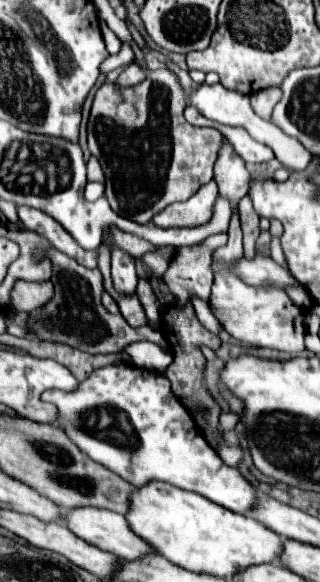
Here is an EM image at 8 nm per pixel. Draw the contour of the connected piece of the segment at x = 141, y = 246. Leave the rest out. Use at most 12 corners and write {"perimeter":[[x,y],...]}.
{"perimeter":[[113,226],[119,248],[133,256],[157,252],[159,246]]}

